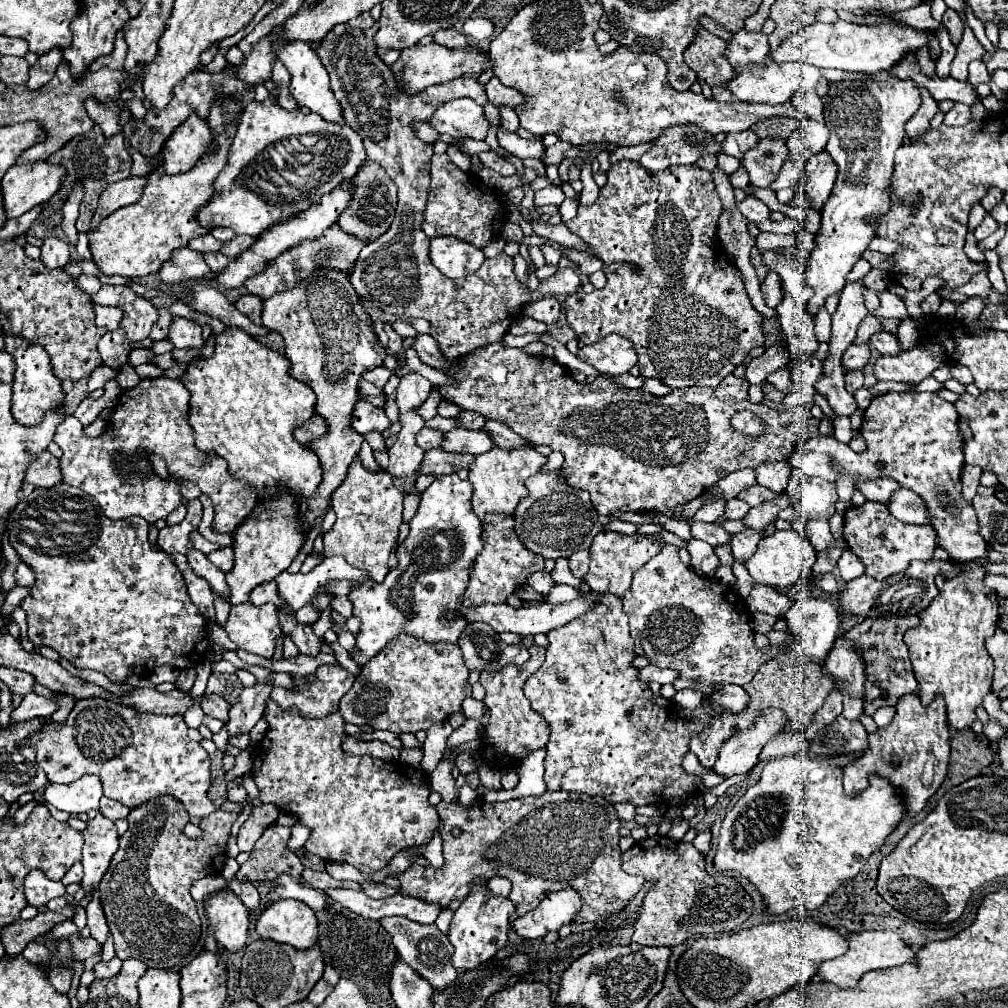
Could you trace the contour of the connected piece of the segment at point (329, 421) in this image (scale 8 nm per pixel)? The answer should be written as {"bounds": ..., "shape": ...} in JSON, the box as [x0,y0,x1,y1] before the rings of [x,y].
{"bounds":[262,270,386,528],"shape":[[[316,270],[314,276],[302,280],[294,290],[286,290],[282,294],[274,294],[272,298],[264,300],[264,312],[262,322],[266,328],[278,332],[284,338],[284,356],[290,360],[290,376],[308,384],[316,394],[314,412],[326,420],[326,434],[312,440],[308,448],[318,456],[322,466],[322,484],[314,492],[314,496],[308,498],[308,512],[306,512],[306,524],[312,528],[316,524],[316,518],[322,516],[326,508],[330,508],[334,490],[342,484],[346,478],[350,462],[360,452],[360,446],[364,442],[364,436],[358,434],[350,426],[350,414],[354,410],[354,402],[358,400],[358,380],[364,372],[376,368],[382,364],[386,350],[378,342],[378,336],[372,328],[370,316],[366,314],[364,306],[360,304],[360,296],[348,282],[348,274],[342,274],[338,270]]]}

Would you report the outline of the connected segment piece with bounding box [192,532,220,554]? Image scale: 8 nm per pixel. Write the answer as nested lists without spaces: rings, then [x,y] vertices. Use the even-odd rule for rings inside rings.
[[[194,532],[194,534],[192,534],[192,542],[194,542],[194,548],[200,550],[200,552],[204,552],[204,554],[216,552],[216,550],[220,548],[220,546],[216,546],[216,544],[212,544],[212,542],[208,542],[208,540],[204,540],[204,538],[200,536],[200,532]]]

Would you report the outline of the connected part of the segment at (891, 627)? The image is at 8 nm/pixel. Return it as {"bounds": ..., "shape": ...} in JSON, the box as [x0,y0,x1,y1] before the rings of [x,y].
{"bounds":[846,620,918,714],"shape":[[[864,620],[846,632],[856,646],[862,648],[866,660],[866,690],[864,690],[864,710],[874,714],[882,706],[896,706],[900,696],[918,690],[918,682],[912,672],[912,662],[908,658],[906,644],[902,642],[906,626],[898,628],[888,620]]]}

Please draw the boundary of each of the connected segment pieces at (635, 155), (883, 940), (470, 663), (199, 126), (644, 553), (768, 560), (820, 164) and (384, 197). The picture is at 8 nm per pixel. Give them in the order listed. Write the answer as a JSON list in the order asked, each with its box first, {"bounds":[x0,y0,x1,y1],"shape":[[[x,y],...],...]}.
[{"bounds":[610,126,722,174],"shape":[[[670,126],[668,130],[664,130],[654,142],[646,142],[646,144],[638,144],[638,146],[630,146],[630,148],[618,148],[614,154],[610,154],[610,162],[618,162],[622,158],[626,160],[636,160],[642,166],[646,166],[646,170],[650,170],[652,174],[658,170],[666,170],[670,166],[678,166],[678,164],[696,164],[698,158],[706,156],[706,154],[714,154],[718,156],[722,152],[722,144],[714,140],[714,136],[708,130],[702,130],[700,126]]]},{"bounds":[818,932,914,988],"shape":[[[860,932],[850,936],[850,948],[846,954],[822,962],[818,968],[818,976],[826,978],[826,982],[832,982],[840,988],[854,988],[866,972],[872,968],[894,968],[906,962],[914,962],[914,952],[908,944],[902,942],[902,938],[894,932]]]},{"bounds":[458,622,530,670],"shape":[[[474,622],[466,626],[462,636],[458,638],[458,646],[462,648],[464,662],[470,670],[500,670],[502,666],[514,662],[522,664],[530,658],[528,648],[522,644],[510,646],[504,644],[490,626],[482,622]]]},{"bounds":[162,114,212,174],"shape":[[[190,114],[186,122],[182,122],[172,136],[164,142],[162,150],[162,166],[166,174],[178,174],[190,170],[212,144],[212,130],[204,118],[198,114]]]},{"bounds":[584,530,664,596],"shape":[[[602,530],[590,546],[590,570],[584,576],[584,582],[588,582],[590,590],[594,590],[594,592],[610,592],[616,596],[624,596],[624,592],[630,588],[630,578],[632,578],[634,570],[638,566],[642,566],[642,562],[648,562],[654,554],[658,554],[658,550],[662,546],[664,544],[654,542],[652,536],[640,538],[638,534],[624,536],[624,534]]]},{"bounds":[744,528,816,588],"shape":[[[790,528],[790,530],[776,530],[774,534],[762,538],[762,542],[758,542],[758,550],[744,564],[754,582],[778,588],[778,586],[790,586],[796,580],[807,583],[809,578],[806,576],[810,574],[814,562],[816,562],[814,546],[794,528]]]},{"bounds":[798,152,836,212],"shape":[[[820,152],[814,158],[810,158],[810,162],[800,178],[798,192],[810,200],[814,210],[822,212],[822,206],[826,204],[826,200],[832,194],[834,180],[836,180],[836,164],[830,158],[830,154]]]},{"bounds":[338,162,398,240],"shape":[[[362,162],[358,168],[358,174],[354,176],[354,196],[348,202],[348,208],[338,218],[342,230],[358,238],[368,238],[368,240],[380,238],[394,220],[396,192],[398,192],[396,184],[378,162]]]}]

